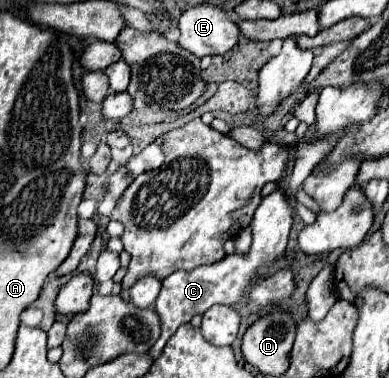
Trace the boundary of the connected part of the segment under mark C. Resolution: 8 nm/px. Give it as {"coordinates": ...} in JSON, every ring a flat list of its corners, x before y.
{"coordinates":[[277,189,271,195,263,197,261,205,255,211,255,217,251,221,253,245,251,245,249,253,245,253,245,255,233,253,233,255,227,255,225,259,221,259,219,263,203,265,193,271,175,271,167,279,163,279,161,293,155,301,155,311,161,321,161,337,149,349,149,357,157,359,165,347,165,341,177,331,179,325,189,323,193,315,203,315,209,307,213,307,217,303,235,305,243,297,251,279,255,279,263,267,269,267,273,261,283,257,285,247,287,247,287,237,291,231,291,223,293,223,293,207,287,203,283,189]]}

